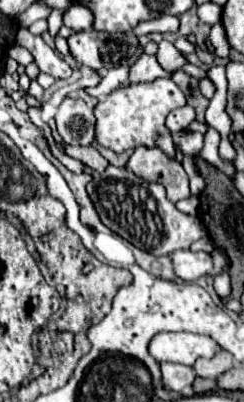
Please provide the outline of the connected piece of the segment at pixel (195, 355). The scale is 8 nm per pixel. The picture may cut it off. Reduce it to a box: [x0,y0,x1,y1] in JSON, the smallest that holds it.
[149,332,221,366]

